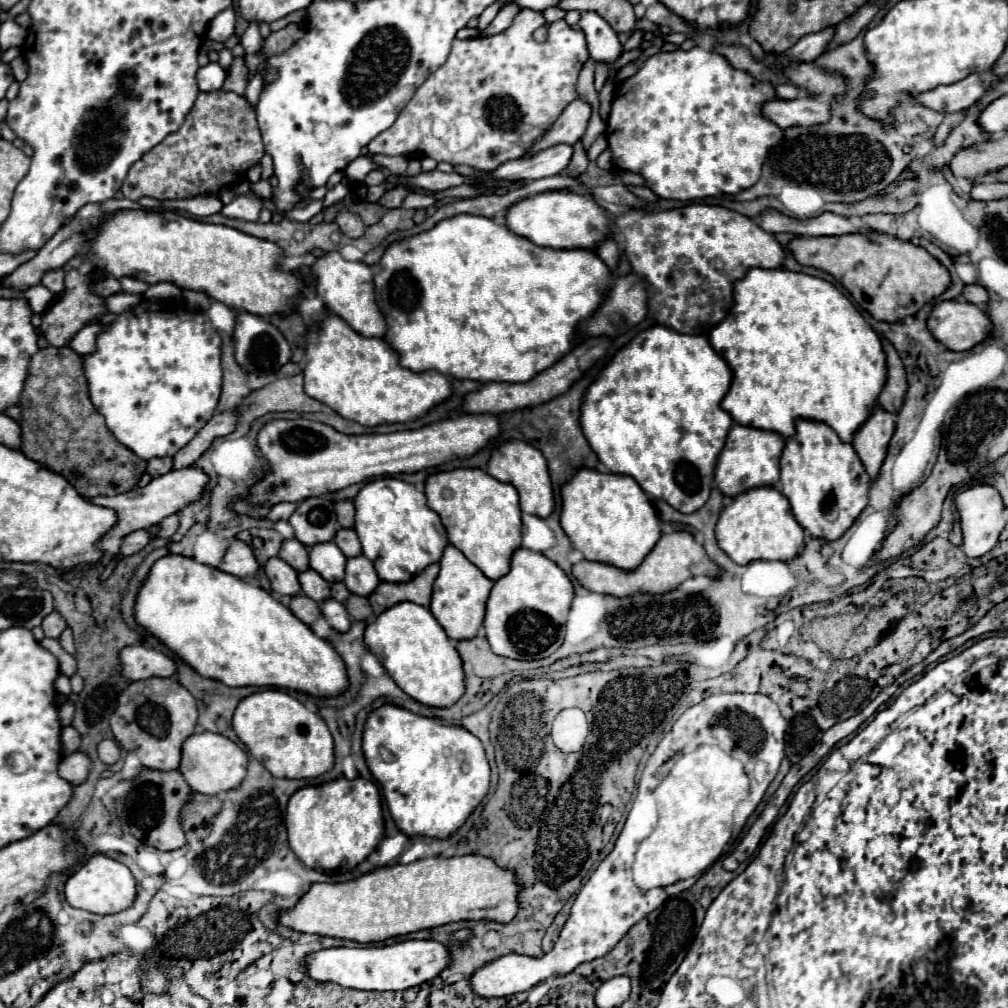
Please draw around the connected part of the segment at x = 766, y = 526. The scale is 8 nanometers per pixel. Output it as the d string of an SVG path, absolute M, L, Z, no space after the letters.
M760 486L734 496L730 504L722 508L716 524L716 540L718 546L736 564L748 564L752 560L792 560L798 554L798 548L804 544L804 528L794 520L790 512L790 502L786 500L784 494L780 494L774 486Z

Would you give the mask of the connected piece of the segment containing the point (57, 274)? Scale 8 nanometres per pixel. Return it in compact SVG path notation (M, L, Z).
M52 270L52 272L46 272L44 278L42 278L42 284L54 292L54 294L60 294L64 290L64 272L62 270Z

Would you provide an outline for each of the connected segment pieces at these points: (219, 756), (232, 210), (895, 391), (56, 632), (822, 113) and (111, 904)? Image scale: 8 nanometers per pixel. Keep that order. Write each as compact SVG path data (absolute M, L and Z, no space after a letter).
M200 732L200 734L190 734L184 740L182 760L178 770L182 772L192 792L218 794L222 790L236 788L242 782L242 776L246 776L246 760L248 756L244 754L244 750L230 738L214 732Z
M242 194L242 196L236 196L230 204L226 204L226 206L220 210L220 214L226 216L226 218L256 222L260 210L262 210L262 200L260 200L258 196Z
M882 338L882 346L886 352L888 376L886 376L884 388L878 396L878 404L882 404L882 408L886 408L888 412L898 412L902 408L902 400L906 394L906 372L904 372L904 364L902 364L898 352L886 338Z
M50 612L50 616L46 616L42 620L42 630L48 638L60 638L64 628L66 628L66 620L62 616L58 616L58 612Z
M800 96L796 100L772 100L762 108L764 116L780 128L792 126L816 126L830 120L830 104L820 102L814 96Z
M94 854L66 880L64 896L66 896L66 902L74 908L82 908L94 914L114 914L114 912L120 912L122 908L128 908L134 902L136 882L132 872L124 864L104 854Z

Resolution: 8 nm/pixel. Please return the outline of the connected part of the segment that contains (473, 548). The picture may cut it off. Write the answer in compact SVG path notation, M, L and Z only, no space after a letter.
M454 468L426 478L426 500L442 518L448 542L454 544L490 580L498 580L510 570L510 556L520 548L522 540L518 492L512 484L498 482L480 468Z

